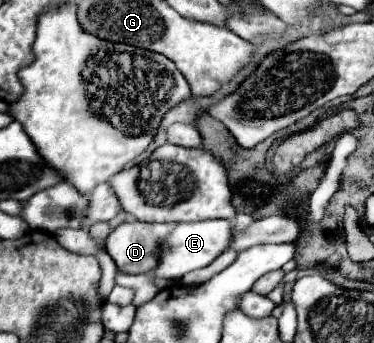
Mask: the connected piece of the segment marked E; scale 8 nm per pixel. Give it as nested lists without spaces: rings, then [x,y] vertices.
[[[225,219],[179,223],[171,231],[171,235],[167,235],[167,241],[163,241],[159,265],[155,267],[153,275],[155,277],[167,277],[173,281],[181,279],[185,273],[209,265],[221,251],[227,249],[229,239],[231,239],[231,221],[225,221]]]

